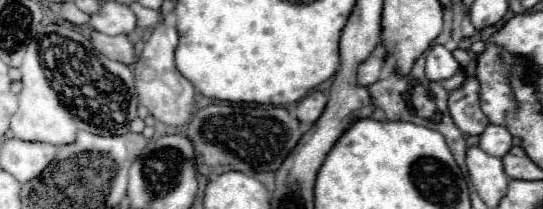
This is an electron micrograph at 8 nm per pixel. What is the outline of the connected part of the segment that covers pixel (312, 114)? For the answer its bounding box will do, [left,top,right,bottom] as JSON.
[296,91,328,125]

